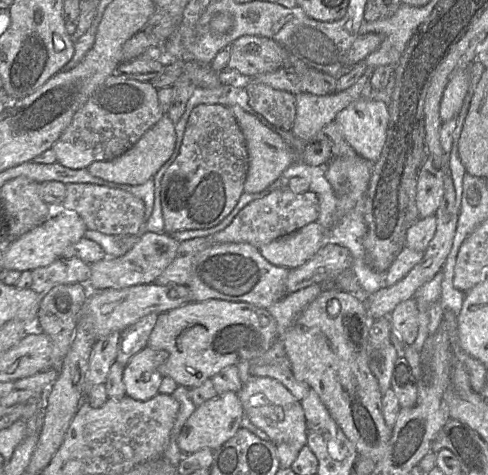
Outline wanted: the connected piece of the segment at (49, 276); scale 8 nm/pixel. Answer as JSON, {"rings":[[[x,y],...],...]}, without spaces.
{"rings":[[[58,258],[45,267],[32,272],[31,289],[43,295],[59,284],[87,284],[91,275],[90,265],[78,258]]]}

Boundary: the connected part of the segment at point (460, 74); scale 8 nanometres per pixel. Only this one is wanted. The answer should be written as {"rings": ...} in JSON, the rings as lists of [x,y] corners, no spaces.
{"rings":[[[458,68],[449,79],[440,101],[441,122],[447,122],[458,116],[469,84],[468,68]]]}

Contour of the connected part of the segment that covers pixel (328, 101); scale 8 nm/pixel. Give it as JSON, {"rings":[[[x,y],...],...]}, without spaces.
{"rings":[[[368,68],[352,86],[341,92],[324,96],[306,92],[296,94],[296,117],[291,129],[293,135],[306,142],[315,141],[322,127],[334,122],[340,111],[361,98],[372,71]]]}

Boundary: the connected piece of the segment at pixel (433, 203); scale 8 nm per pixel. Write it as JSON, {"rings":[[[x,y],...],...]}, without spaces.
{"rings":[[[427,157],[418,173],[416,206],[419,218],[435,215],[444,193],[446,169],[437,168]]]}

